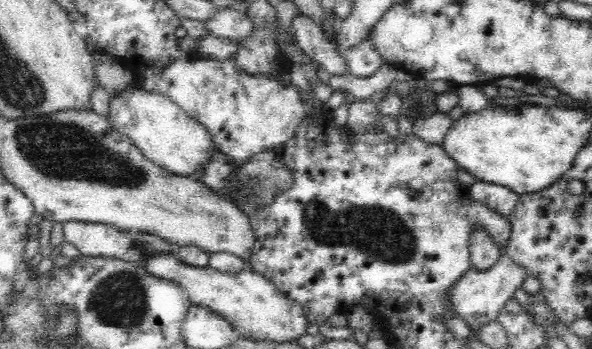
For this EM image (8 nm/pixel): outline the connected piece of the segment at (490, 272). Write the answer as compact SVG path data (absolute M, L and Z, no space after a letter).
M507 253L500 255L500 259L487 270L478 271L470 268L466 273L457 284L453 284L448 292L448 300L452 300L452 312L468 322L472 332L481 324L497 319L498 312L511 299L515 290L521 289L523 282L531 278L528 268L511 260Z

